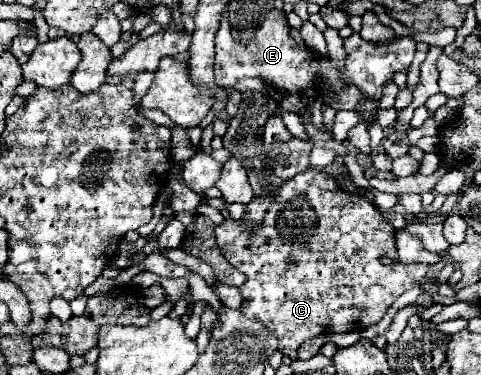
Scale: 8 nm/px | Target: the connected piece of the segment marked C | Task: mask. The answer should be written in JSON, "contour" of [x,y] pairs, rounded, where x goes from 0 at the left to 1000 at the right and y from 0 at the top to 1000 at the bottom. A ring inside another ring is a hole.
{"contour":[[[642,451],[601,483],[605,488],[588,488],[538,600],[474,581],[447,605],[447,632],[464,685],[514,733],[509,760],[497,765],[509,797],[497,829],[551,861],[551,872],[580,899],[580,936],[613,957],[622,920],[655,893],[755,883],[788,861],[834,781],[892,744],[892,707],[838,707],[830,696],[796,707],[788,696],[792,680],[825,691],[817,600],[796,584],[792,563],[775,552],[759,520],[713,509],[680,456]],[[597,685],[613,691],[613,707],[597,707]]]}

